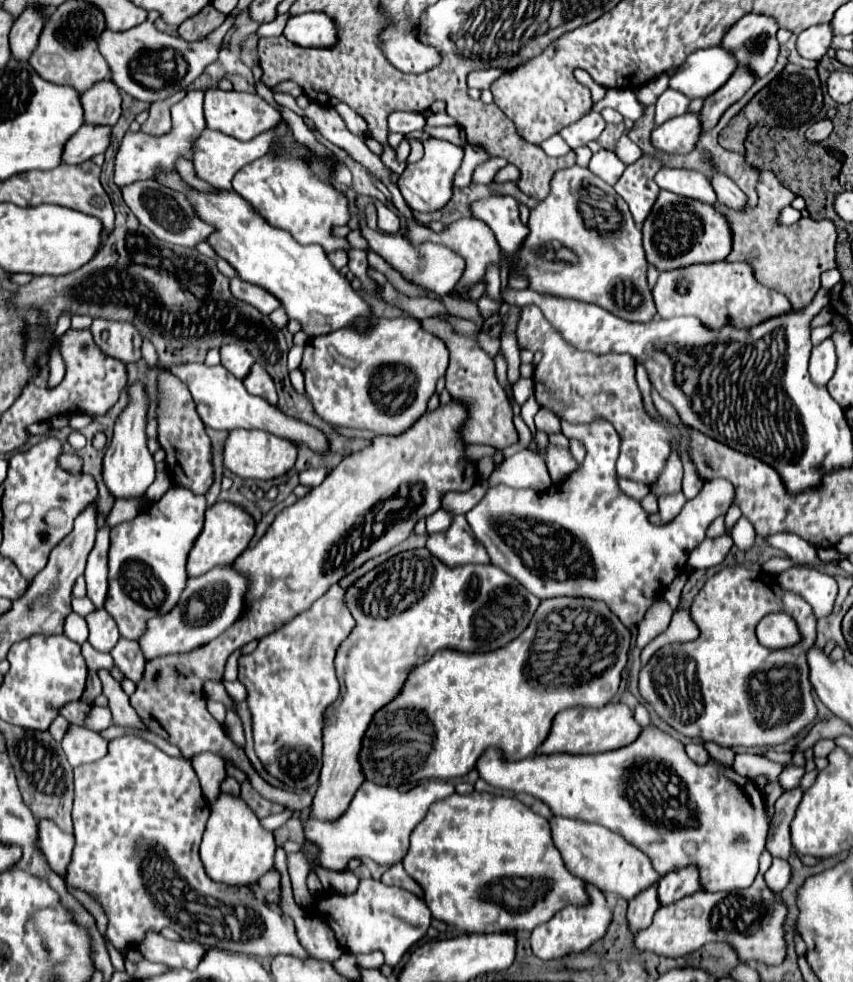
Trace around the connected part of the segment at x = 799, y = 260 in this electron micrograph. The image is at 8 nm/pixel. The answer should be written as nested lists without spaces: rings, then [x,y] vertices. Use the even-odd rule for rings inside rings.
[[[769,170],[759,172],[759,184],[757,184],[759,204],[755,208],[745,208],[743,212],[729,210],[721,204],[715,204],[719,212],[723,212],[731,224],[733,230],[733,250],[727,256],[729,262],[747,262],[755,268],[757,280],[781,294],[787,296],[793,308],[803,308],[811,302],[815,292],[819,290],[819,276],[825,270],[835,268],[835,226],[829,220],[811,220],[801,218],[797,224],[783,226],[779,224],[779,214],[787,206],[787,200],[793,200],[795,194],[791,194]],[[801,288],[809,288],[811,296],[803,300]]]

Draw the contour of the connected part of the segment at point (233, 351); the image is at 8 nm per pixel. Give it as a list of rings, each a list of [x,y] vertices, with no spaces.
[[[229,344],[229,346],[223,346],[221,348],[221,364],[233,374],[237,376],[239,380],[243,380],[251,366],[255,364],[253,356],[243,348],[243,346],[235,346],[235,344]]]

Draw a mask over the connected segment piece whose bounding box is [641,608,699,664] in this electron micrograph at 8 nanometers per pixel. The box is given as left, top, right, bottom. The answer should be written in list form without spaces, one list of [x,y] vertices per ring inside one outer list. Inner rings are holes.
[[[675,608],[671,624],[665,632],[661,632],[653,642],[649,642],[641,652],[641,662],[645,664],[661,646],[665,644],[685,644],[699,638],[699,628],[691,618],[691,612],[687,608]]]

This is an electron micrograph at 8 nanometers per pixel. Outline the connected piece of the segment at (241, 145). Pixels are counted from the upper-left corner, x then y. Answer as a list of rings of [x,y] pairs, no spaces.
[[[281,120],[277,127],[255,136],[253,140],[249,142],[241,142],[237,138],[231,138],[227,134],[221,134],[221,132],[215,132],[215,130],[203,130],[203,134],[199,136],[197,140],[197,152],[193,156],[193,164],[195,164],[195,170],[197,170],[197,176],[203,178],[205,182],[213,184],[215,188],[219,190],[231,190],[231,180],[233,176],[243,168],[247,166],[249,162],[265,156],[271,148],[271,142],[273,138],[277,136],[279,130],[289,130],[289,124],[286,121]]]

